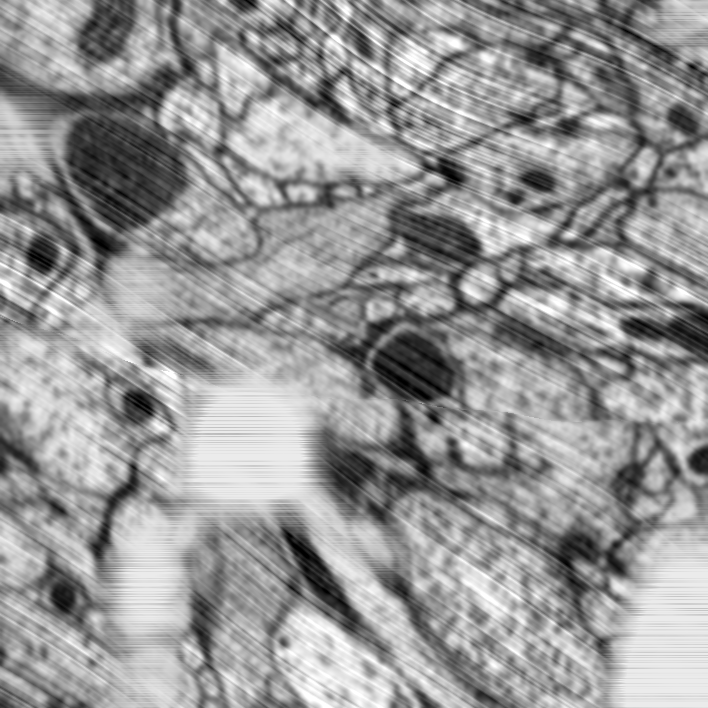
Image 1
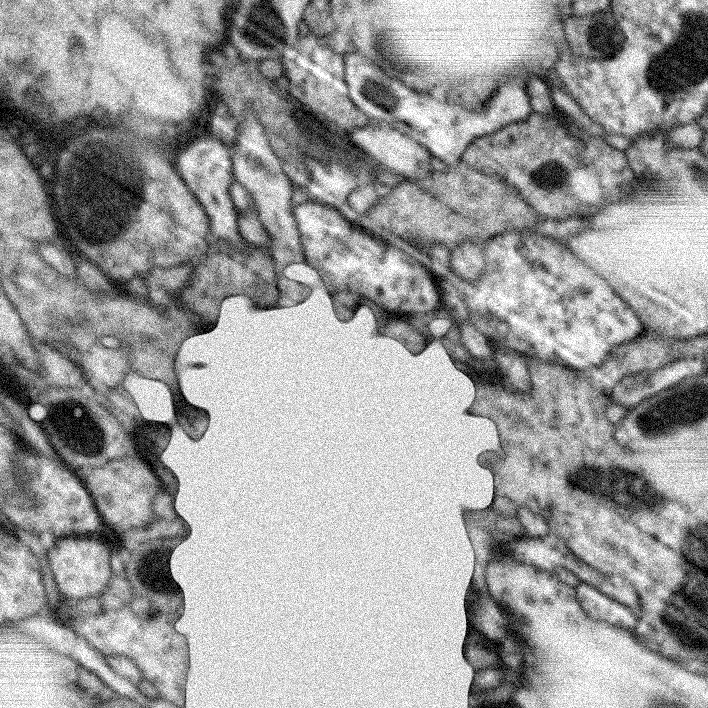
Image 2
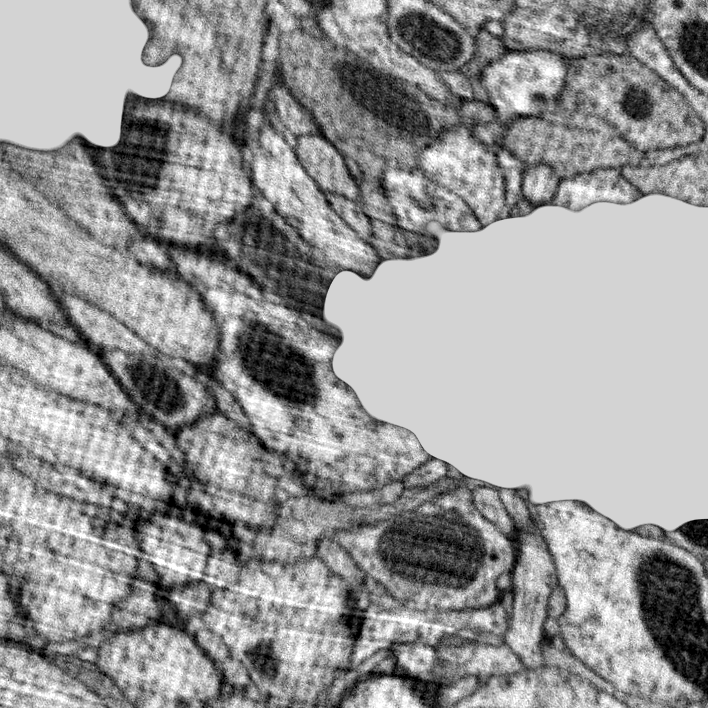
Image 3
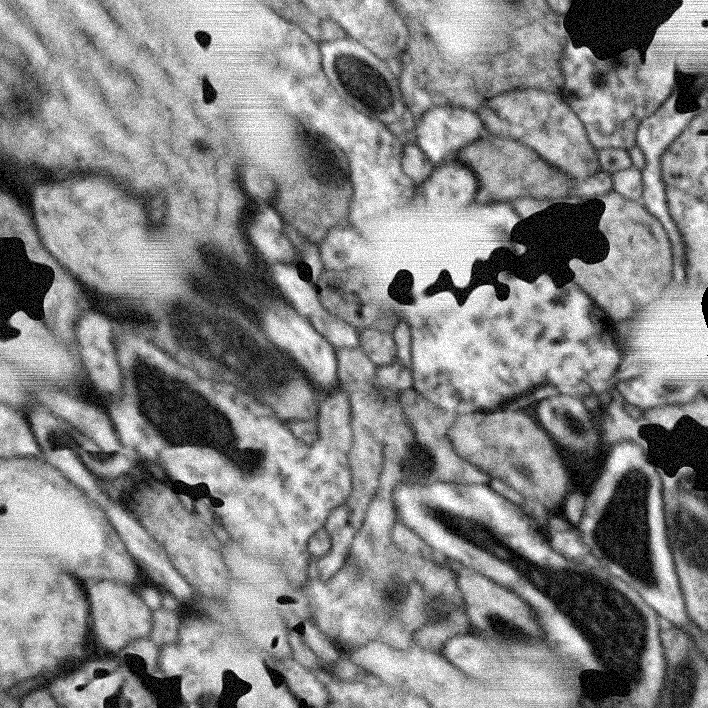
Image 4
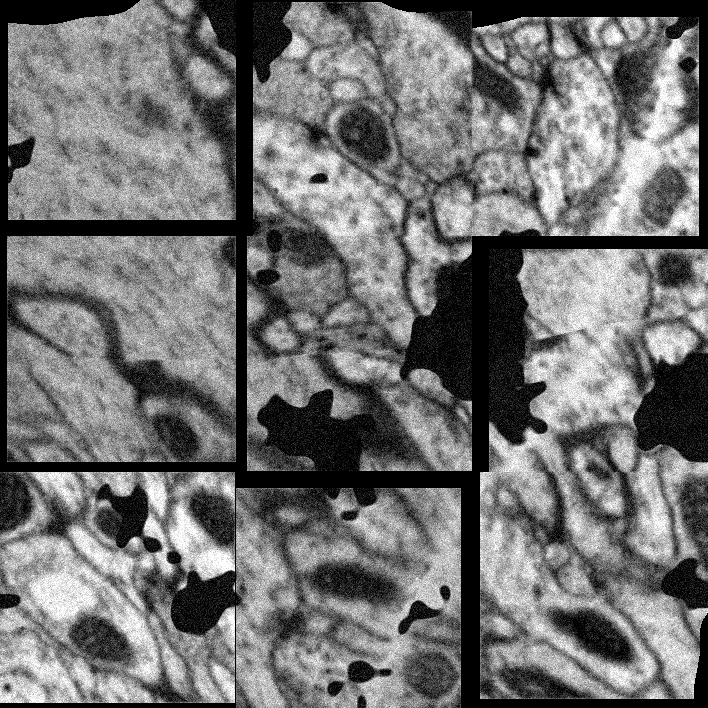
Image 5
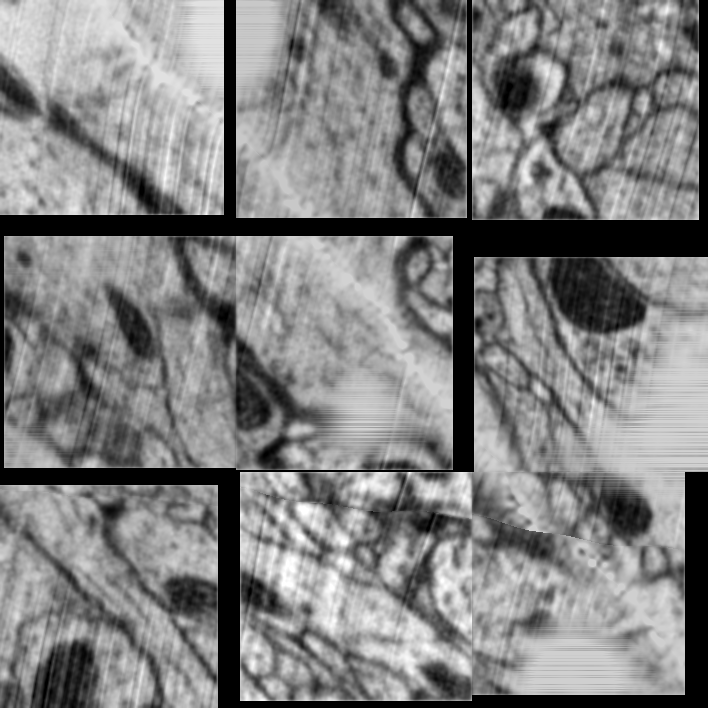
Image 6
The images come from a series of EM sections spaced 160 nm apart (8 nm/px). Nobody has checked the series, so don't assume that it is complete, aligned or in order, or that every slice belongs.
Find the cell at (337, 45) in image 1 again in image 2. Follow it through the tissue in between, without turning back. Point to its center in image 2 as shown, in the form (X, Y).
(449, 131)

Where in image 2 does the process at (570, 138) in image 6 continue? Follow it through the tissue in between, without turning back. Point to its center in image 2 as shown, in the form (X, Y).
(469, 262)

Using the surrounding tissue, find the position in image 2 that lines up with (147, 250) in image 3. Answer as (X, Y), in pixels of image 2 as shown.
(84, 292)

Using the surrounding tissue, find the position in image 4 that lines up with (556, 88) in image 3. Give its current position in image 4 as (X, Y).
(463, 131)

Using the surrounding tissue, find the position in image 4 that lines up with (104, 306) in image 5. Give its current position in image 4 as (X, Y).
(138, 228)

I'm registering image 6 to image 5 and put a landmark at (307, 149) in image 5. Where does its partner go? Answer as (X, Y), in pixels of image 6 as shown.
(448, 55)

